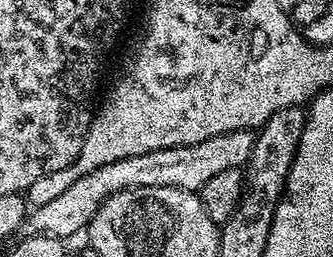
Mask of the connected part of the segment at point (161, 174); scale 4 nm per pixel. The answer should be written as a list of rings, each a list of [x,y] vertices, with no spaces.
[[[252,131],[228,132],[222,136],[212,136],[198,144],[179,144],[175,148],[164,148],[147,154],[135,154],[131,158],[119,158],[107,166],[99,166],[95,170],[78,175],[78,180],[73,180],[58,196],[50,198],[46,204],[41,204],[37,209],[28,213],[27,219],[21,225],[19,232],[22,237],[26,236],[56,236],[66,238],[73,236],[76,232],[84,233],[89,223],[95,218],[101,203],[109,196],[119,194],[128,188],[186,188],[188,192],[197,192],[210,178],[223,170],[241,168],[248,164],[249,155],[253,149],[255,136]]]

